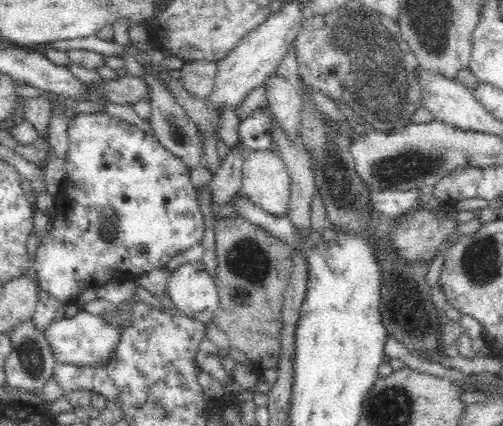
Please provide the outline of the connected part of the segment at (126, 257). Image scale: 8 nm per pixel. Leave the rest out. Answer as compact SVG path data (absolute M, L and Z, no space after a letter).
M84 113L71 119L68 125L67 138L68 147L63 162L66 168L66 201L68 201L66 203L68 205L66 219L68 219L68 223L56 223L54 219L52 229L41 237L41 242L34 253L31 270L34 272L35 279L39 282L41 291L48 293L59 304L67 305L73 303L84 289L98 287L98 285L106 282L134 279L153 269L162 269L172 261L173 257L181 255L196 243L202 242L205 221L202 219L198 193L193 189L190 182L192 169L180 157L166 150L154 134L148 134L142 129L118 119L118 117L110 117L104 113Z

